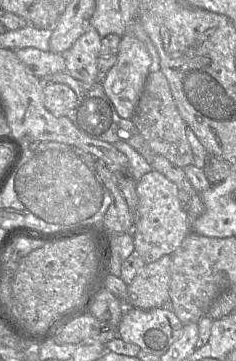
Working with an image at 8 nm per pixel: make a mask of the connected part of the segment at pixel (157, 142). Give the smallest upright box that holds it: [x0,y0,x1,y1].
[131,70,194,168]

